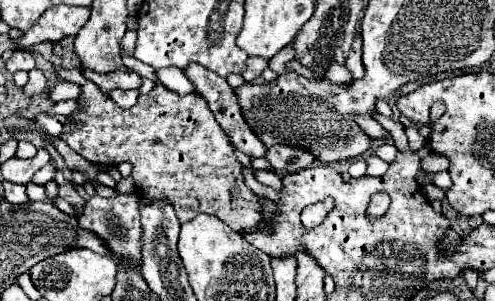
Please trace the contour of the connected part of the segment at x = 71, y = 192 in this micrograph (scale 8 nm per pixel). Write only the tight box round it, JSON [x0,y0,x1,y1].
[55,173,87,217]

